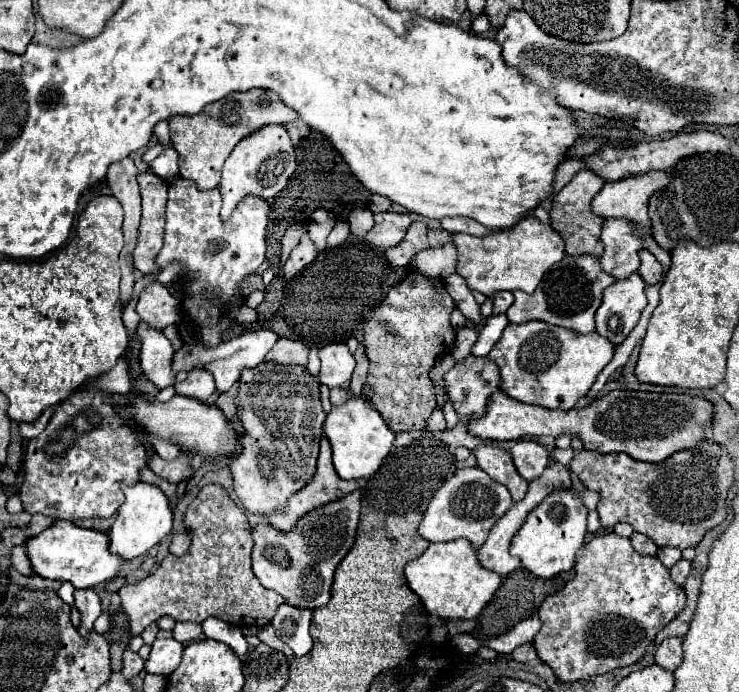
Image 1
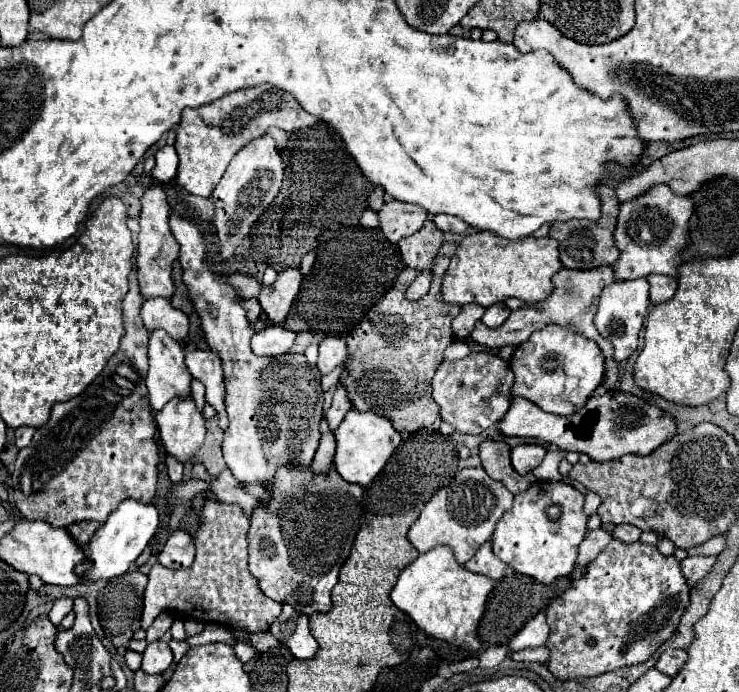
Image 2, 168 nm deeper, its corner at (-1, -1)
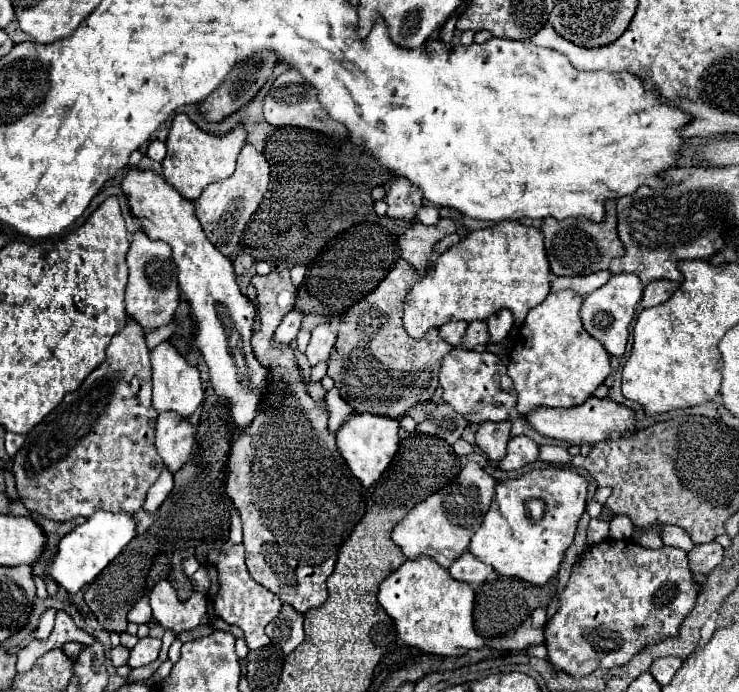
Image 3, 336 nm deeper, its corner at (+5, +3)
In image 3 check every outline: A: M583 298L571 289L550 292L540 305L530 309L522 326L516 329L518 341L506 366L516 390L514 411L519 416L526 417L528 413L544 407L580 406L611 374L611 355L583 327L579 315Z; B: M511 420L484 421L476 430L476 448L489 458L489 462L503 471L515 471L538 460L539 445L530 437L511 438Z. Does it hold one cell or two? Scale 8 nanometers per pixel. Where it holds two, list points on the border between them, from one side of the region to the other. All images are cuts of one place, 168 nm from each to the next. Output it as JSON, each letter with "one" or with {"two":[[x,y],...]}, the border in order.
{"A":"one","B":{"two":[[511,438],[505,452],[496,466]]}}

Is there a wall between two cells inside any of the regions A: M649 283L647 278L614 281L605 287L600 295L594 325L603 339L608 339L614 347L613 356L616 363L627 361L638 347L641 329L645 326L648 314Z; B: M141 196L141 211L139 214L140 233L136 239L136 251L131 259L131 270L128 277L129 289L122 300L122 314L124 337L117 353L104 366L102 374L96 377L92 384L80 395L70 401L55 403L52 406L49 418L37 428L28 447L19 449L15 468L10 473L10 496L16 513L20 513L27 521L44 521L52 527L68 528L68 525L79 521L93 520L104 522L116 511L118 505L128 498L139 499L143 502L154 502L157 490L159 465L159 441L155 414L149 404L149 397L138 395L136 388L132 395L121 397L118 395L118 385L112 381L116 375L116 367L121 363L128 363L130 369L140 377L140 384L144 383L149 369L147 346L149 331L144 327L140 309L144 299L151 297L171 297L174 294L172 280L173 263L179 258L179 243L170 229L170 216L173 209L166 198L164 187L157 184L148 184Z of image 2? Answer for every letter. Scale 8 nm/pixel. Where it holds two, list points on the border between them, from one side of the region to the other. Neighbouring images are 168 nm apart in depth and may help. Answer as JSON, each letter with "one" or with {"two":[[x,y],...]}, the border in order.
{"A":"one","B":{"two":[[136,251],[136,277],[139,293],[144,298]]}}

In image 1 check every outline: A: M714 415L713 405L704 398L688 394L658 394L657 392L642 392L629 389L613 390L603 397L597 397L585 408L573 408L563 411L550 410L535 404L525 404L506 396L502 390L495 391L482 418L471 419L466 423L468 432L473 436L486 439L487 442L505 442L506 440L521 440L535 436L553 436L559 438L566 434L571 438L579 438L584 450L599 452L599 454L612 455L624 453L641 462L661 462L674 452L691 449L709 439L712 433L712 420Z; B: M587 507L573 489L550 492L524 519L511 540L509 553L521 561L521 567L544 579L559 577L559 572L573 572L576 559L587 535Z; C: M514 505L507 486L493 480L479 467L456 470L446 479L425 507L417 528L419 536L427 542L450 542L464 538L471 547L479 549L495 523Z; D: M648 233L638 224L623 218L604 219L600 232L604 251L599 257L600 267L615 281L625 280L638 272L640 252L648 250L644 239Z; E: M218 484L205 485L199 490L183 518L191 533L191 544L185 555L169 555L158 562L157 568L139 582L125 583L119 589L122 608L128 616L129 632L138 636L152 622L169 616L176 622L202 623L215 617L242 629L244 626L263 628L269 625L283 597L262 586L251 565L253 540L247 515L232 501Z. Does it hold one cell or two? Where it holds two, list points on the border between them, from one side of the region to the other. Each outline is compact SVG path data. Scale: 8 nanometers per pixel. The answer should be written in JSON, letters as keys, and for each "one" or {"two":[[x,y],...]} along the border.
{"A":"one","B":"one","C":"one","D":"one","E":"one"}

